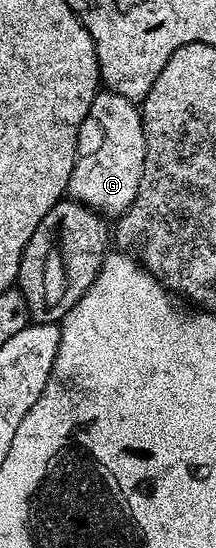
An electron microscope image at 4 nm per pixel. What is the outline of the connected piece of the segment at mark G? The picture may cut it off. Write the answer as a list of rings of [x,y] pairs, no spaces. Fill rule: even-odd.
[[[98,91],[89,108],[89,117],[97,120],[102,141],[90,153],[82,152],[71,171],[68,196],[88,209],[116,219],[135,203],[139,179],[143,179],[145,140],[140,108],[123,95]]]

